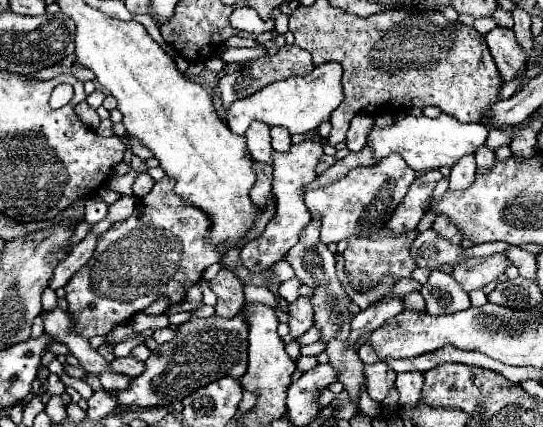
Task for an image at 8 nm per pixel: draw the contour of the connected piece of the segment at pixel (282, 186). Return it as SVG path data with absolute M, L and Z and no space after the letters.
M317 136L317 138L307 138L299 144L293 144L289 152L273 152L273 166L275 166L273 196L275 196L277 208L275 208L275 216L269 220L263 234L259 238L255 238L253 242L247 242L245 248L241 250L241 260L251 272L265 270L271 264L275 264L277 260L283 260L285 254L289 252L289 248L293 248L299 242L299 236L305 230L305 226L311 222L311 216L303 204L301 194L303 194L305 186L309 186L311 182L317 180L315 166L319 162L319 158L323 156L323 146L325 146L325 140L321 136Z

